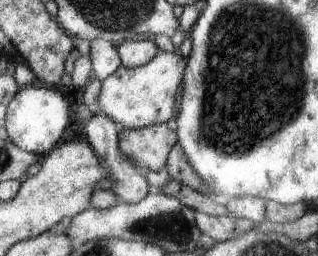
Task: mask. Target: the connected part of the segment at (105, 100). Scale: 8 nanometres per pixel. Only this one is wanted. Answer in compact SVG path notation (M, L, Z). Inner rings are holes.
M161 50L144 66L128 68L122 65L102 82L95 109L103 112L119 129L141 129L168 123L173 118L175 94L182 83L185 68L185 59Z

